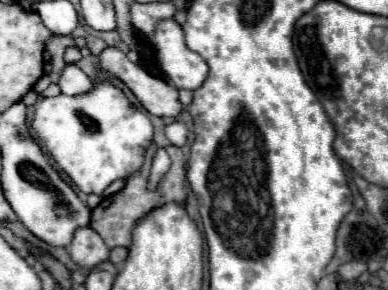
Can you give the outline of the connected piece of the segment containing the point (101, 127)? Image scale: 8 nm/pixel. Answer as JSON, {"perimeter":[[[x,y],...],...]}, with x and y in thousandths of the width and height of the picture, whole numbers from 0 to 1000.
{"perimeter":[[[268,276],[242,283],[242,303],[211,331],[149,324],[98,345],[77,455],[216,669],[263,669],[294,621],[325,621],[356,593],[392,490],[381,400],[345,372],[309,303]]]}

